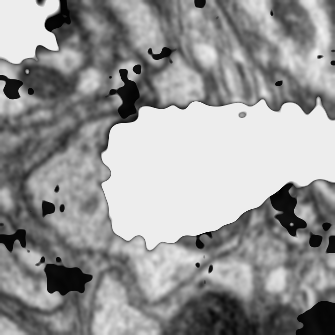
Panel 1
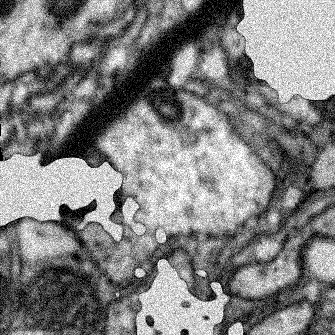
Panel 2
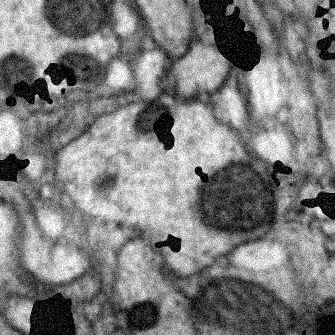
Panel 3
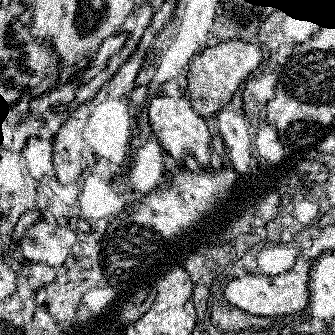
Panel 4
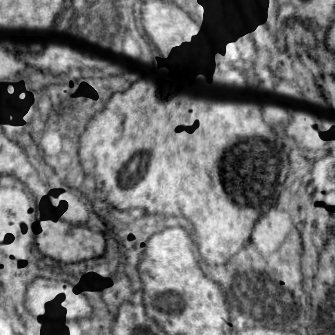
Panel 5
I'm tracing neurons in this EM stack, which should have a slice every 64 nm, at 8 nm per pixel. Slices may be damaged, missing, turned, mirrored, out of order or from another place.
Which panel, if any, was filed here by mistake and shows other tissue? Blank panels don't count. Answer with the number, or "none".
none

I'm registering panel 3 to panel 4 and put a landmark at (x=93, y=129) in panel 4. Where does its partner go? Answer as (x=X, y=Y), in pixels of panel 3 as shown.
(x=282, y=85)

